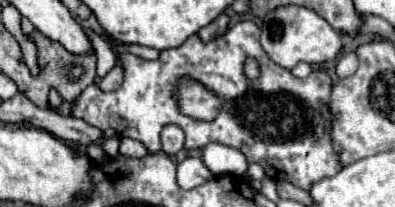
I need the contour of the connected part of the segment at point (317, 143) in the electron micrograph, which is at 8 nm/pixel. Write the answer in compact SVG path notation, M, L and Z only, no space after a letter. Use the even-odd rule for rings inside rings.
M242 20L230 26L224 36L210 42L202 42L194 34L182 46L162 50L158 60L142 60L130 52L120 52L118 62L124 70L122 86L116 92L102 92L96 84L88 86L78 106L74 106L74 116L100 130L112 128L118 136L140 140L148 152L160 152L162 126L176 124L186 134L188 150L200 150L210 142L218 142L240 150L248 162L260 164L272 180L288 180L298 188L310 190L310 182L318 182L318 178L328 178L342 170L330 142L332 112L328 100L332 80L322 70L314 70L306 78L296 78L290 70L270 62L258 42L258 30L252 20ZM246 58L260 62L260 78L250 80L244 76L242 66ZM188 74L218 92L224 100L224 108L216 120L200 122L178 110L174 102L174 82L178 76Z

